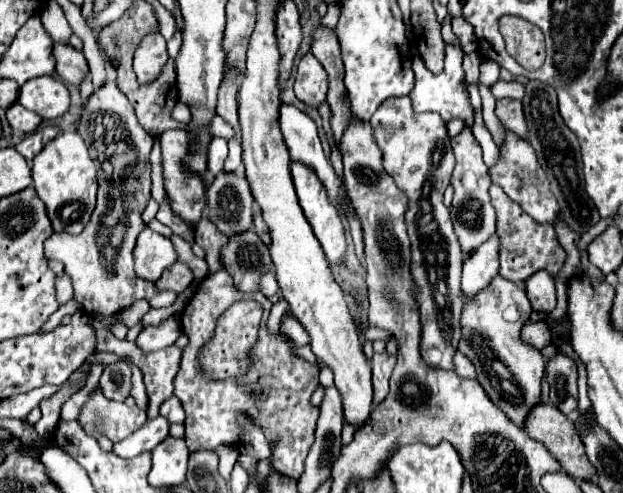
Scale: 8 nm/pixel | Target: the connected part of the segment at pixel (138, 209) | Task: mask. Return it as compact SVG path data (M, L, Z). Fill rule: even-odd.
M108 80L92 94L82 110L78 134L90 146L90 154L98 168L98 204L88 226L78 234L52 234L44 242L46 258L60 260L74 284L74 298L88 314L114 316L132 302L146 298L152 308L168 308L176 300L176 292L158 292L152 282L144 282L134 272L132 250L138 234L146 228L140 214L150 200L150 150L154 138L138 124L132 104ZM94 130L112 130L110 136L96 136Z

